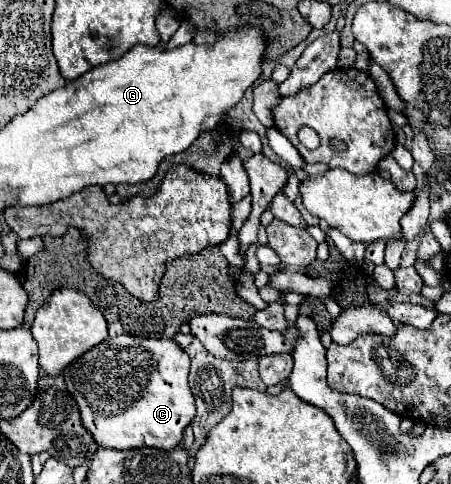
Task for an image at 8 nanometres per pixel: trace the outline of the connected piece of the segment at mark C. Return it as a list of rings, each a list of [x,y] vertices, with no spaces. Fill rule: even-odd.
[[[124,334],[108,338],[92,350],[88,350],[84,356],[74,360],[62,372],[62,376],[66,380],[68,392],[78,402],[82,424],[88,428],[88,432],[102,448],[132,450],[152,446],[162,450],[174,450],[180,444],[186,426],[196,416],[194,396],[188,384],[188,372],[190,356],[180,348],[176,340],[148,340]]]

